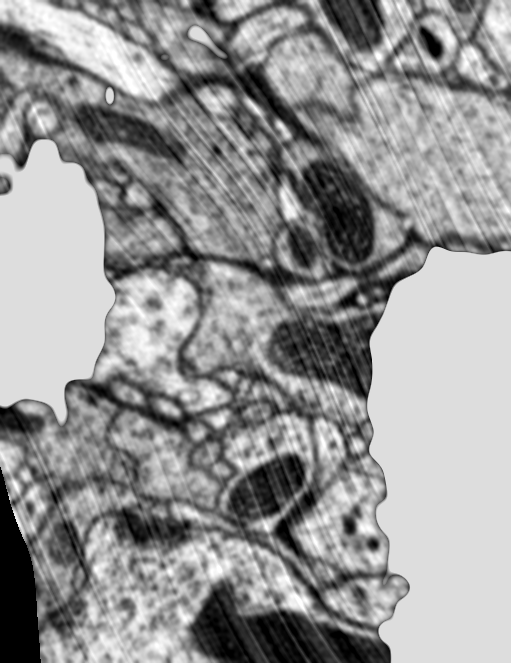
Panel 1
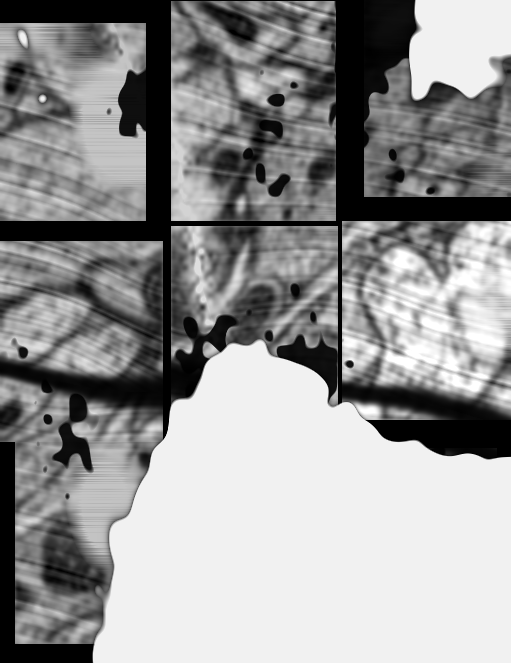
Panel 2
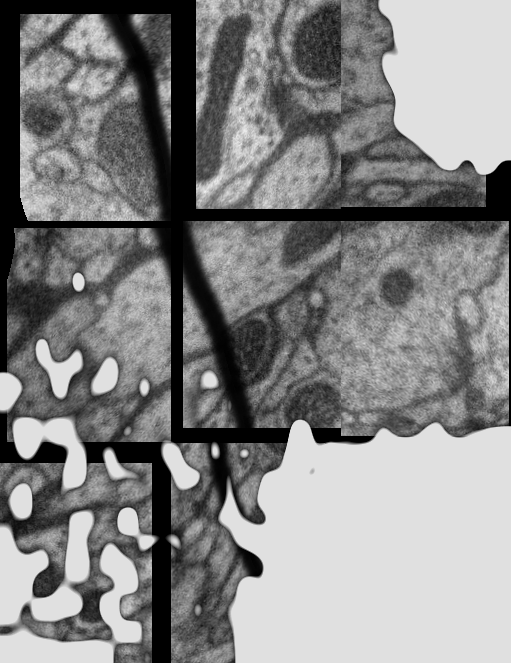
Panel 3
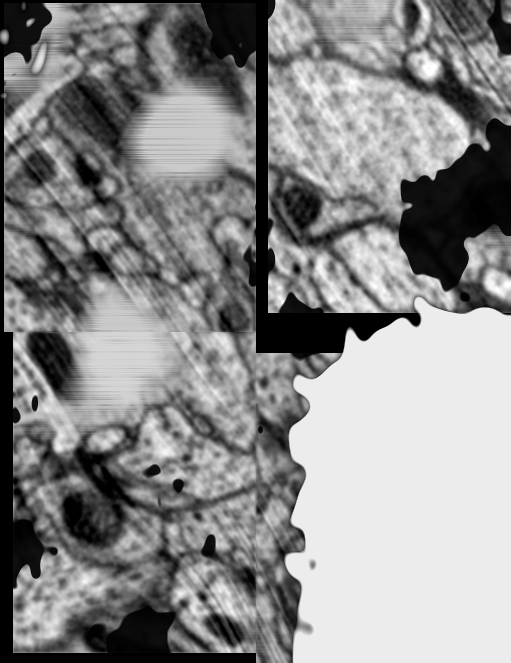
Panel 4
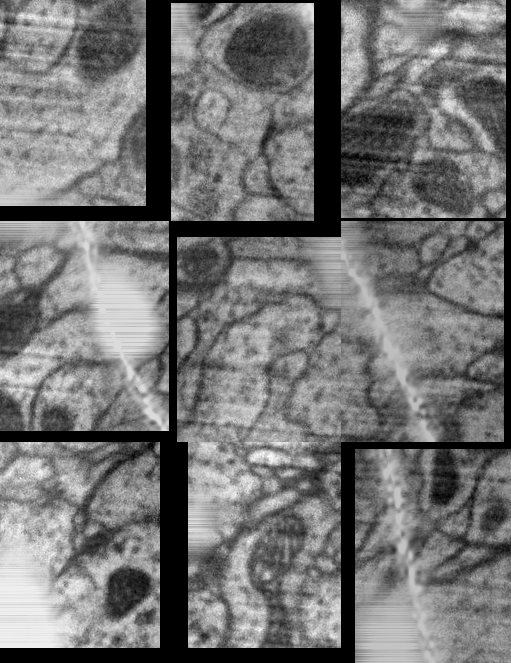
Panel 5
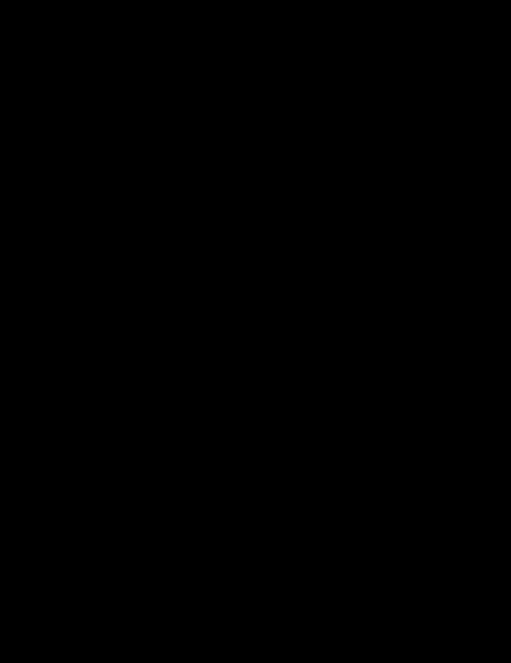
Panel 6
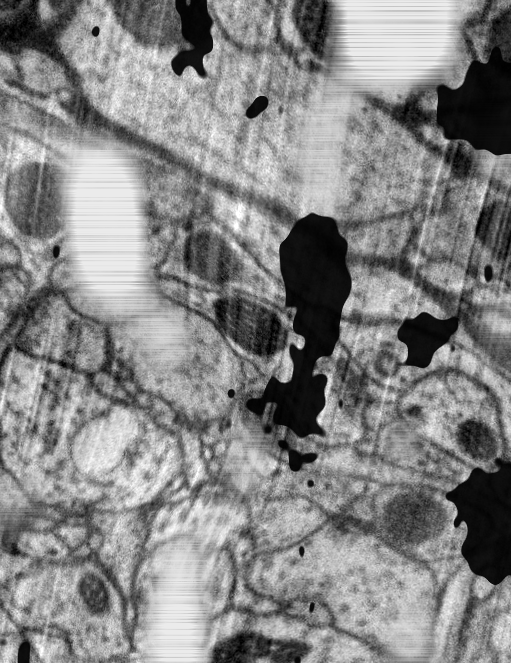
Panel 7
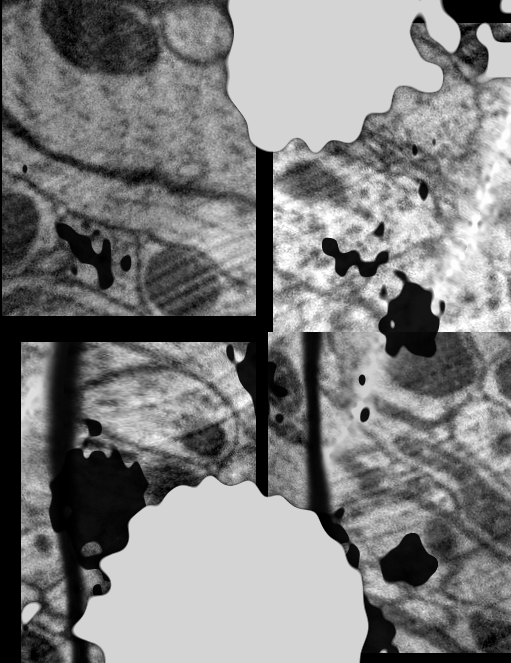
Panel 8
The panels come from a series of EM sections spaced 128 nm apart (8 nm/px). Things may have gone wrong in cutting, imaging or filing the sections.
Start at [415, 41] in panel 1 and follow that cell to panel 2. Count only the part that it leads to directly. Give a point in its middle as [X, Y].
[8, 72]

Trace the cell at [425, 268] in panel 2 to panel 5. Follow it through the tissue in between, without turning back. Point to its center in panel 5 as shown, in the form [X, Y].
[123, 602]

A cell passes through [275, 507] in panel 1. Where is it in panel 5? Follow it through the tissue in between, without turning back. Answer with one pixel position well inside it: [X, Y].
[199, 472]

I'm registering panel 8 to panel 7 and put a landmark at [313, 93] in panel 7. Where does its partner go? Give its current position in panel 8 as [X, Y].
[279, 458]

